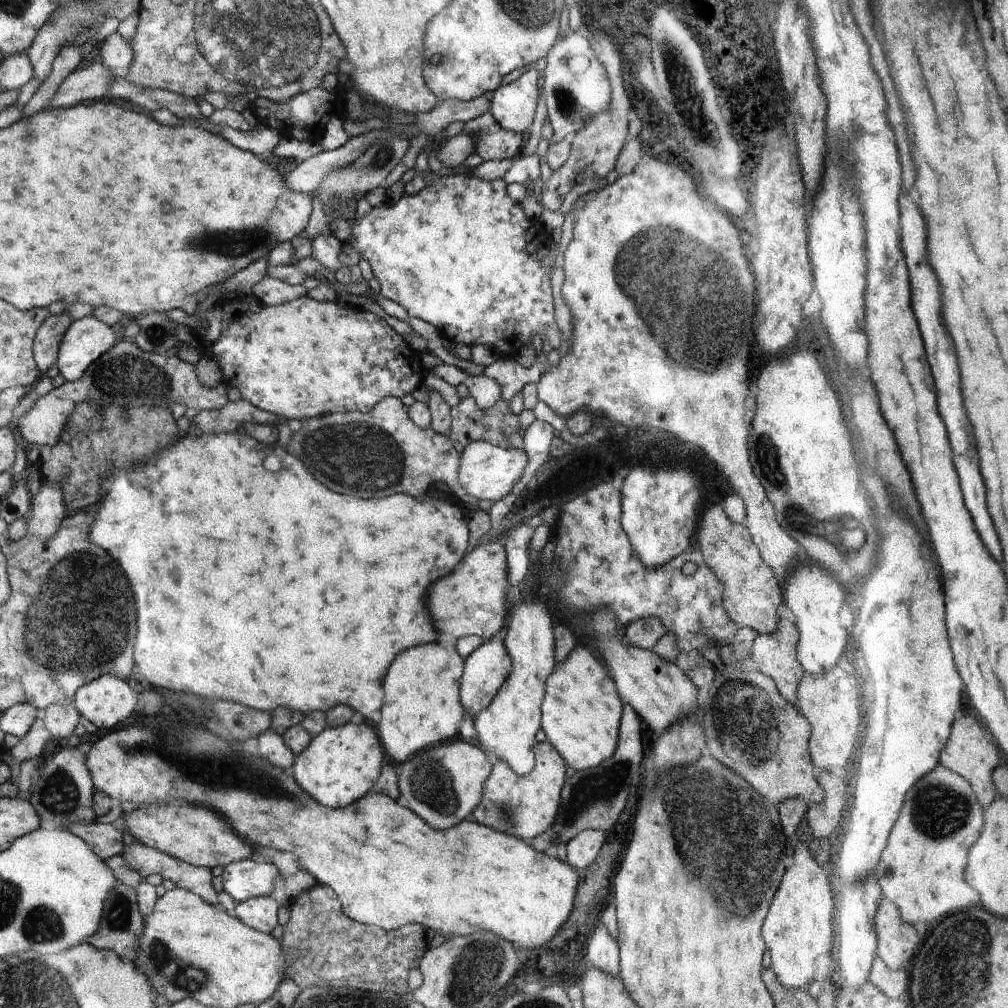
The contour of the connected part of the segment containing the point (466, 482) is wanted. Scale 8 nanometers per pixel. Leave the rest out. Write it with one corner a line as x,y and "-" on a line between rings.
472,441
466,445
459,458
458,480
466,492
479,501
498,502
512,498
512,487
526,468
528,456
518,448
502,448
489,442

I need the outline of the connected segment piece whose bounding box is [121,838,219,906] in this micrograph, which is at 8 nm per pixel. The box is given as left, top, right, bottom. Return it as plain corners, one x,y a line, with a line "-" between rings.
134,839
132,845
124,847
121,854
131,869
144,879
150,874
161,874
163,879
172,880
176,887
193,892
208,904
219,906
218,893
212,887
211,869
170,857

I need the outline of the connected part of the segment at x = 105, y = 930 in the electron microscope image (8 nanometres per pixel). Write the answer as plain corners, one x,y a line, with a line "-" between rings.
120,881
115,884
111,896
108,896
100,930
85,941
94,948
115,952
118,956
135,962
135,958
138,957
139,940
143,934
143,919
139,904
136,904
136,892

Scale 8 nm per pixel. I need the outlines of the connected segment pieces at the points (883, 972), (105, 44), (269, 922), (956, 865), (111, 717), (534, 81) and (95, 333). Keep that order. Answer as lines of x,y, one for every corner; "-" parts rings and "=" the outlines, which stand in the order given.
875,955
870,972
869,983
877,986
887,997
907,996
910,978
906,968
890,968
880,956
=
118,31
107,36
97,48
103,63
112,71
123,74
132,64
134,55
131,44
=
271,896
252,897
236,905
235,916
250,928
270,934
279,925
277,917
279,906
=
936,766
917,780
906,791
900,816
889,834
886,848
882,851
875,877
884,897
897,902
902,918
912,924
938,922
958,908
978,904
976,890
964,882
964,868
968,848
974,846
982,832
982,806
976,800
972,785
959,774
945,766
=
102,675
80,687
73,704
99,730
112,730
136,708
136,696
124,679
=
533,67
517,80
494,90
494,95
489,100
489,111
497,127
516,133
529,130
538,104
538,78
540,72
=
98,312
73,322
59,346
59,373
66,381
78,380
86,368
114,346
110,326
98,319

